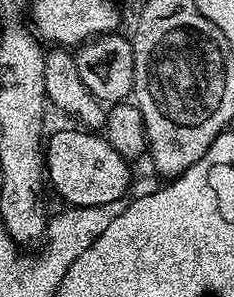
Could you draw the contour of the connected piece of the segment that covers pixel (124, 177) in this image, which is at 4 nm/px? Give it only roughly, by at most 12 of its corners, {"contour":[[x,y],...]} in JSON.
{"contour":[[82,127],[46,137],[45,176],[73,208],[128,194],[132,165]]}

